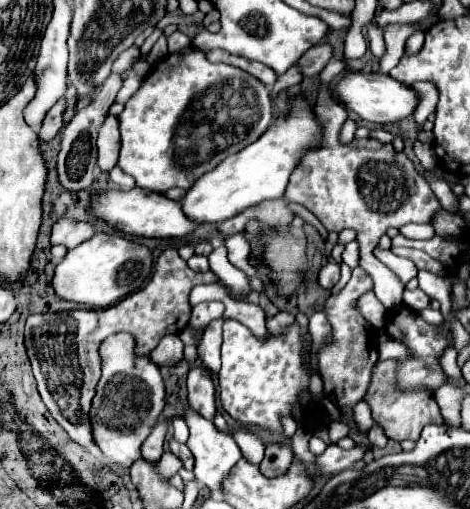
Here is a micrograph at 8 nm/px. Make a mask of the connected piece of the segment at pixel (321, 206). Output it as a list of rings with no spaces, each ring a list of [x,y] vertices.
[[[348,57],[331,59],[320,73],[322,82],[318,103],[314,107],[318,123],[322,125],[322,145],[310,149],[298,169],[294,169],[286,195],[286,201],[294,201],[312,211],[328,231],[354,229],[356,243],[360,245],[358,267],[362,267],[374,281],[374,293],[386,309],[402,303],[405,285],[398,277],[374,257],[374,247],[388,227],[400,227],[406,223],[432,223],[440,203],[432,195],[426,179],[414,169],[414,163],[404,151],[396,153],[390,143],[374,139],[354,139],[350,145],[338,143],[338,131],[342,121],[347,119],[346,108],[330,95],[330,84],[346,66]]]

